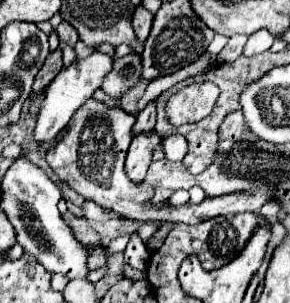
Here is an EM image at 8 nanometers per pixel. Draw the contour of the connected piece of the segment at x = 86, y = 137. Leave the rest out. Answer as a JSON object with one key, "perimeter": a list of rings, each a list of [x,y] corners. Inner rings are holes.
{"perimeter":[[[98,101],[84,103],[84,107],[78,109],[78,115],[70,119],[70,131],[66,133],[66,139],[46,155],[48,165],[52,171],[58,175],[62,183],[66,183],[70,189],[74,189],[78,195],[82,195],[88,201],[98,203],[100,207],[108,207],[114,213],[122,213],[124,217],[143,221],[166,221],[174,219],[172,223],[186,223],[186,225],[196,225],[206,219],[218,217],[218,215],[228,215],[228,213],[258,213],[258,209],[272,199],[274,187],[262,185],[254,193],[246,195],[220,195],[220,197],[206,197],[202,203],[192,205],[152,205],[150,199],[154,195],[154,189],[146,183],[136,185],[130,183],[125,174],[124,163],[128,151],[128,145],[132,141],[132,125],[136,117],[126,113],[124,109],[108,109],[106,105]],[[112,157],[116,157],[112,167]]]}

